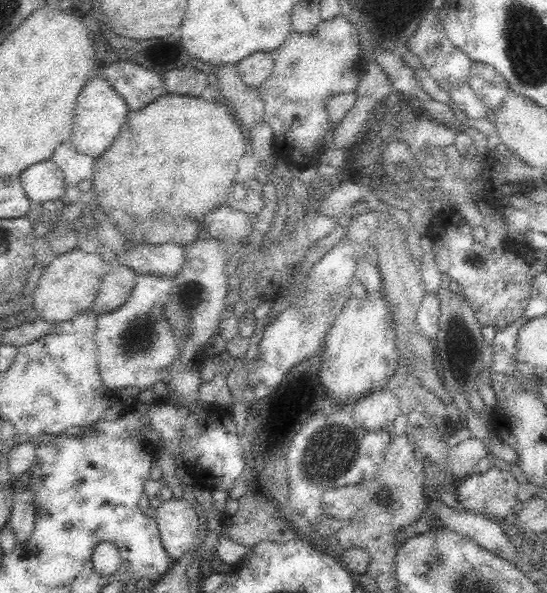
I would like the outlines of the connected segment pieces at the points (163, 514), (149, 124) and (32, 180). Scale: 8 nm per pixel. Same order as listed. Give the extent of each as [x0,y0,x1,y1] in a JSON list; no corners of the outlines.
[[155,494,200,562],[91,93,247,246],[19,158,66,207]]

